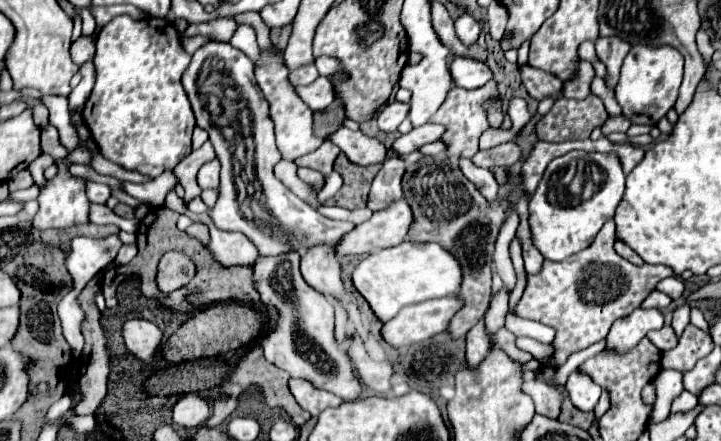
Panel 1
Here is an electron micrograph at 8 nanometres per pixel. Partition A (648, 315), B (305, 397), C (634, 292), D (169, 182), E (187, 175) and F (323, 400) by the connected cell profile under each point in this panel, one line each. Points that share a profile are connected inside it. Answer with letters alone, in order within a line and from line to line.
A
B F
C
D
E

